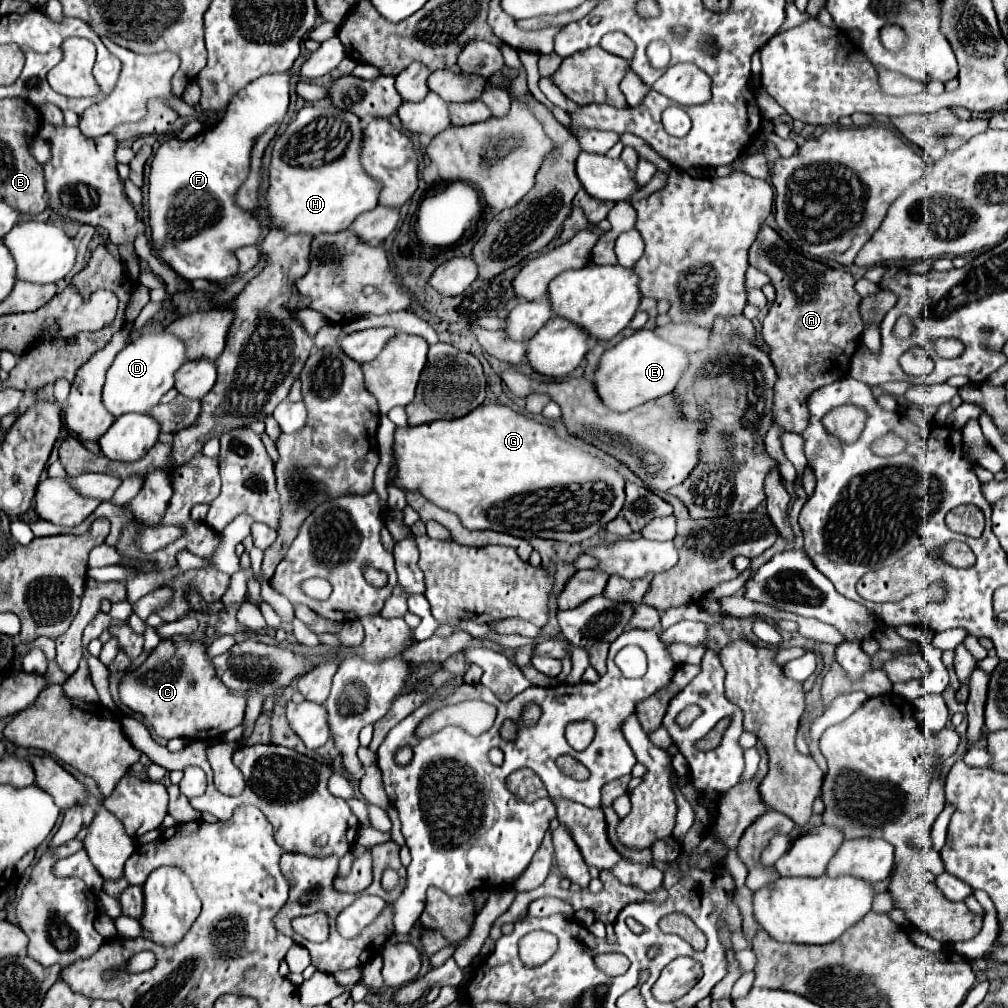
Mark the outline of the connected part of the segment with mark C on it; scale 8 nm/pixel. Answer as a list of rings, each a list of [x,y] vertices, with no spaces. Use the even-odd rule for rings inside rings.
[[[161,641],[137,671],[121,677],[119,699],[135,713],[141,713],[155,735],[165,741],[173,737],[213,741],[237,727],[245,717],[245,697],[229,693],[215,677],[213,663],[205,657],[205,647],[189,641]],[[191,681],[197,681],[197,687]]]

